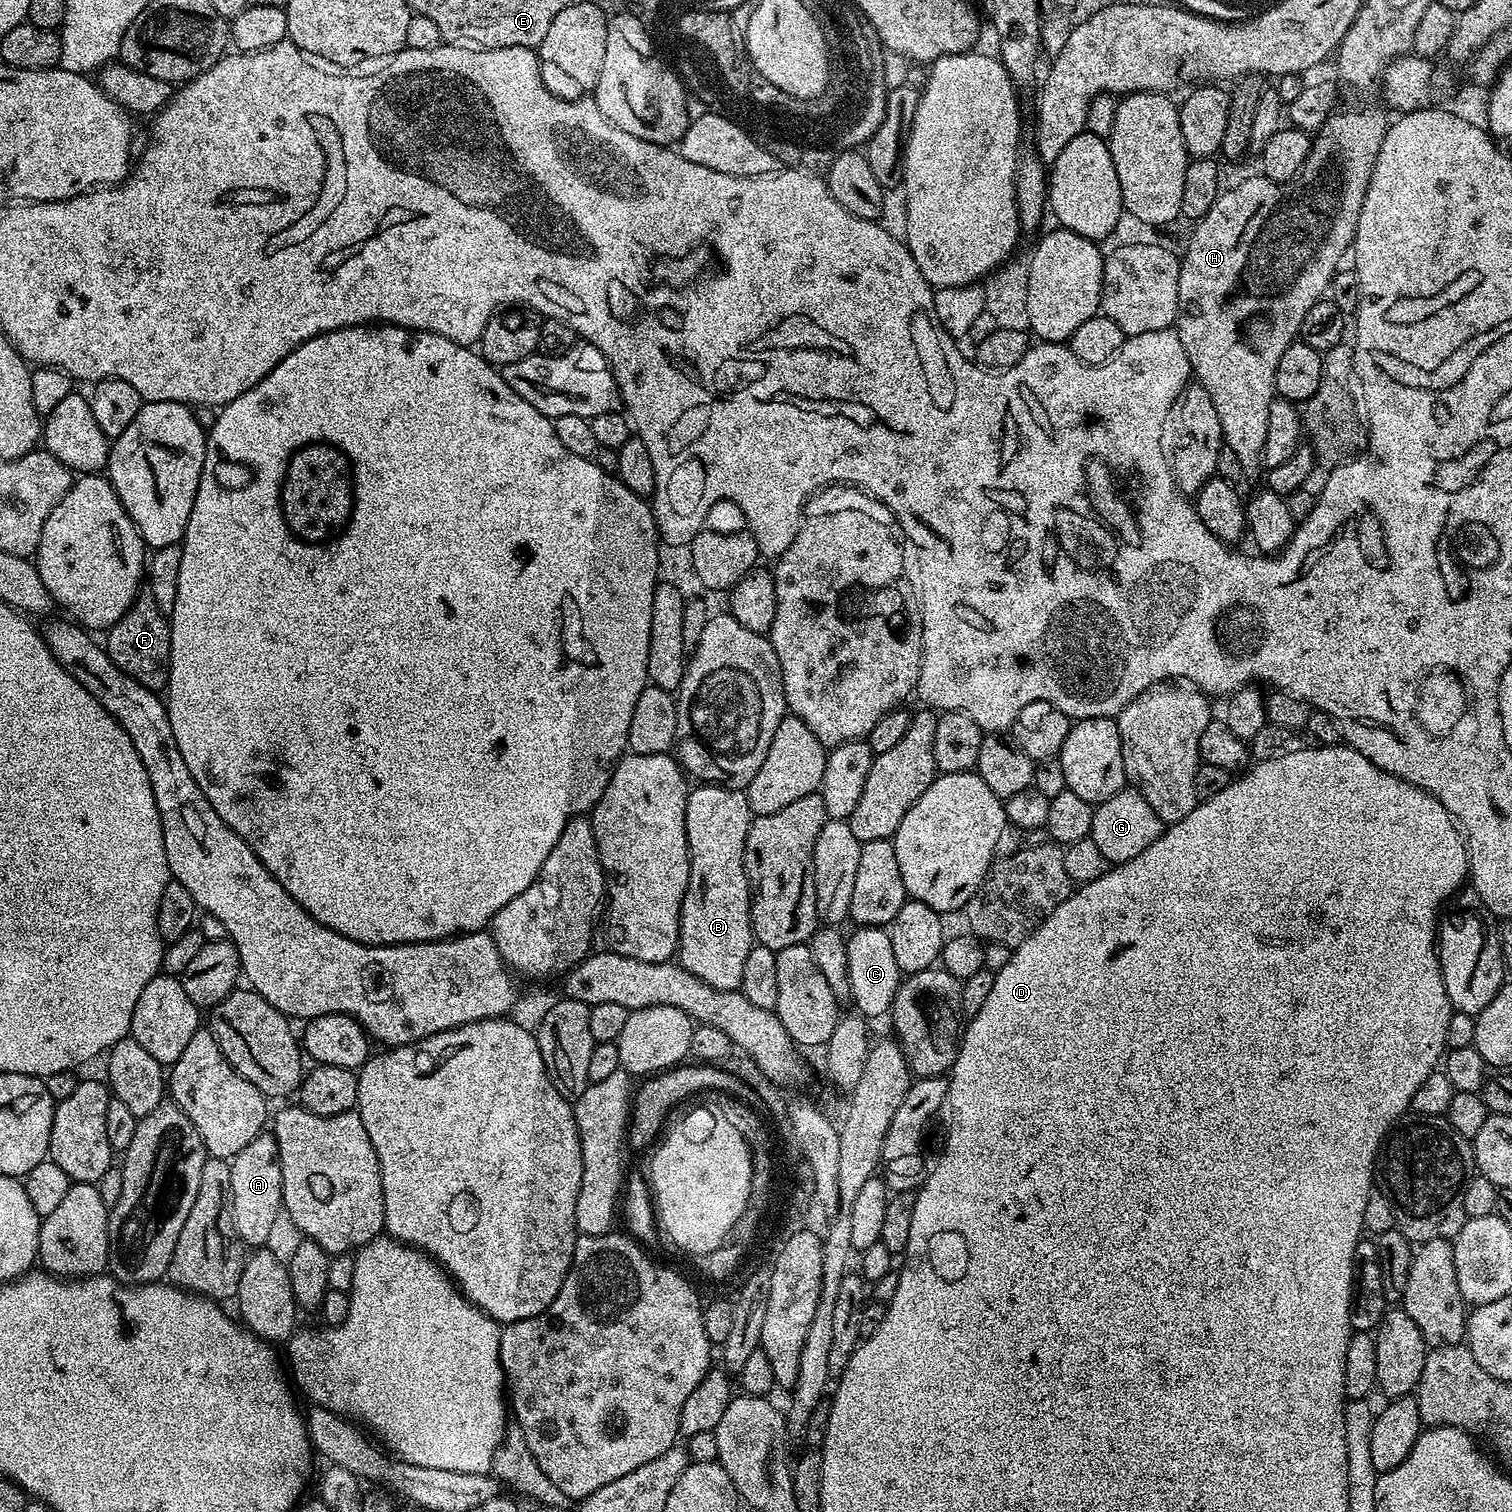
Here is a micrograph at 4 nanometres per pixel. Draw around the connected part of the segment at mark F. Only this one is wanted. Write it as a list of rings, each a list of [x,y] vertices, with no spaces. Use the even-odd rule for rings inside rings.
[[[150,594],[137,595],[130,610],[122,614],[112,628],[107,629],[106,636],[110,658],[123,672],[130,674],[130,678],[153,690],[163,689],[167,685],[172,661],[172,625]]]

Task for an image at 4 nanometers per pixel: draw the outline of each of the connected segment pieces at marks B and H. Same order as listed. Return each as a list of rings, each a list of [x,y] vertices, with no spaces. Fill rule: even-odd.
[[[701,783],[693,787],[686,802],[686,834],[690,854],[690,878],[680,911],[680,946],[678,962],[696,978],[702,978],[718,990],[739,989],[746,954],[754,943],[752,935],[752,890],[744,869],[744,847],[748,827],[754,819],[743,791],[718,784]]]
[[[1379,103],[1364,104],[1361,108],[1348,108],[1345,112],[1336,110],[1329,115],[1326,123],[1315,133],[1312,141],[1312,149],[1308,152],[1308,162],[1304,165],[1299,176],[1295,180],[1279,184],[1263,174],[1252,176],[1241,184],[1236,184],[1232,189],[1221,191],[1220,197],[1206,210],[1206,214],[1200,220],[1195,221],[1192,237],[1188,240],[1184,252],[1180,256],[1180,273],[1178,274],[1178,314],[1174,325],[1178,338],[1182,338],[1182,346],[1186,346],[1186,358],[1190,358],[1193,377],[1212,395],[1214,410],[1218,410],[1218,422],[1222,422],[1222,434],[1224,446],[1234,450],[1238,457],[1238,466],[1242,466],[1245,477],[1261,475],[1264,451],[1266,450],[1266,430],[1270,425],[1266,422],[1270,418],[1270,406],[1276,396],[1276,371],[1278,370],[1278,358],[1290,346],[1292,341],[1300,335],[1300,327],[1307,311],[1329,291],[1332,280],[1338,269],[1344,263],[1344,255],[1349,255],[1356,239],[1356,227],[1362,210],[1362,202],[1366,198],[1368,183],[1372,177],[1372,168],[1378,158],[1378,150],[1382,146],[1382,140],[1388,133],[1390,116]]]

